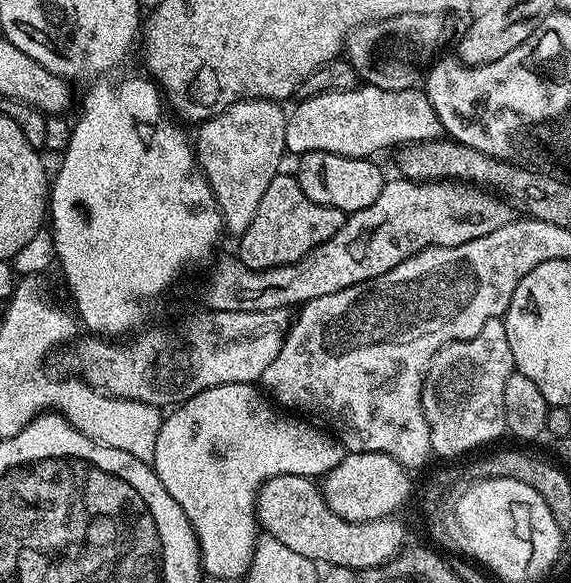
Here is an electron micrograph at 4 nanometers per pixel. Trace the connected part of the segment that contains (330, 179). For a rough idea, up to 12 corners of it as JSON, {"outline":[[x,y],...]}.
{"outline":[[301,155],[304,196],[348,216],[384,185],[369,158]]}

